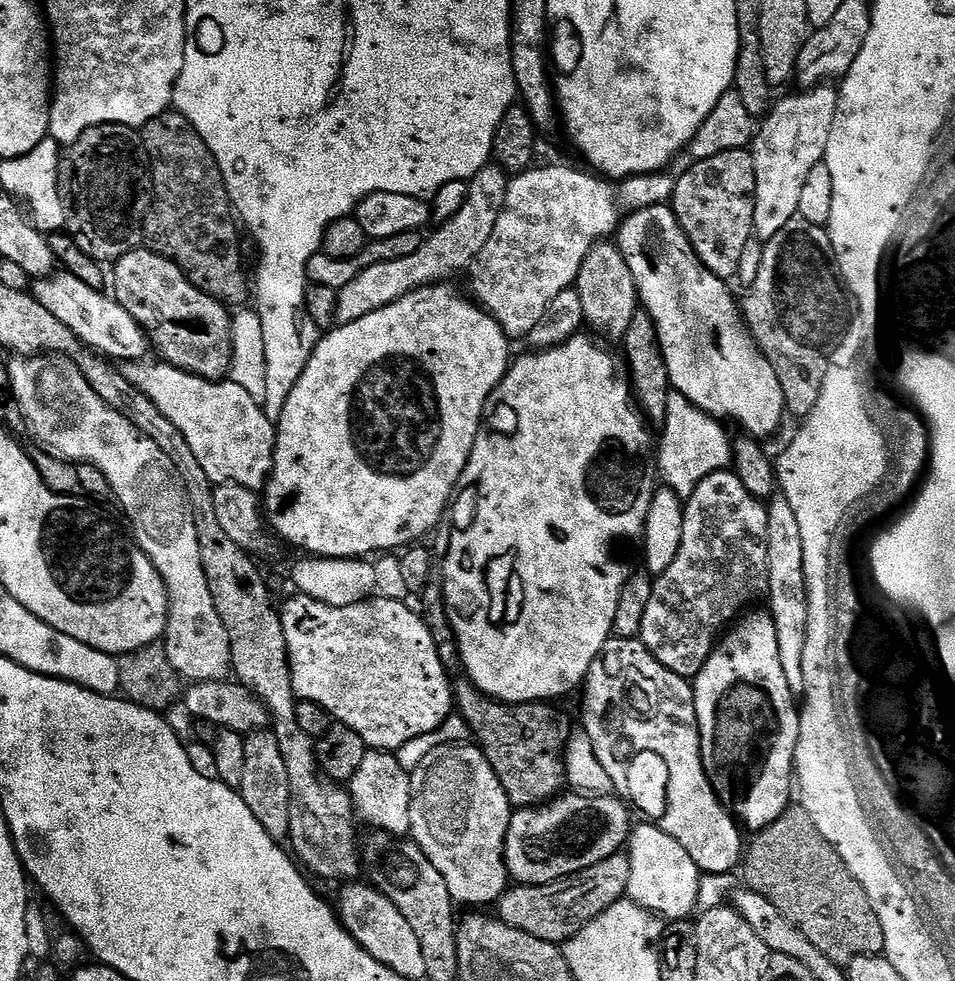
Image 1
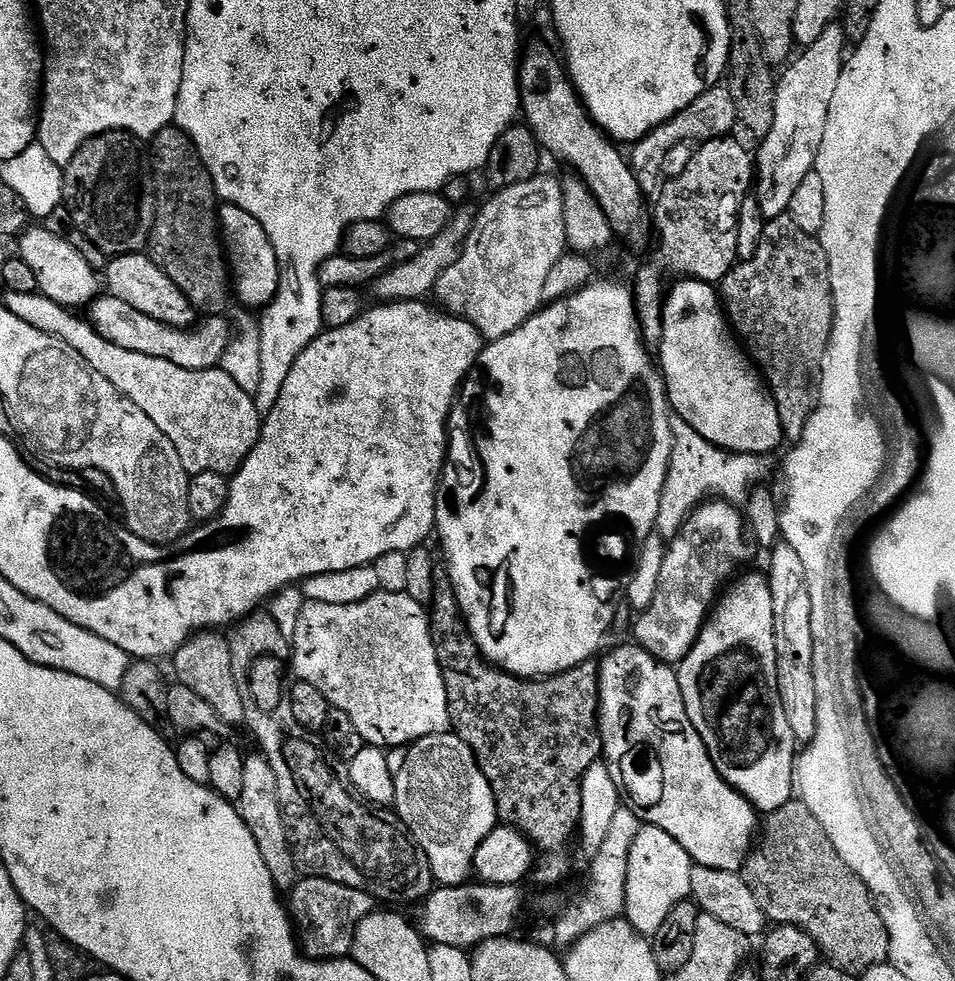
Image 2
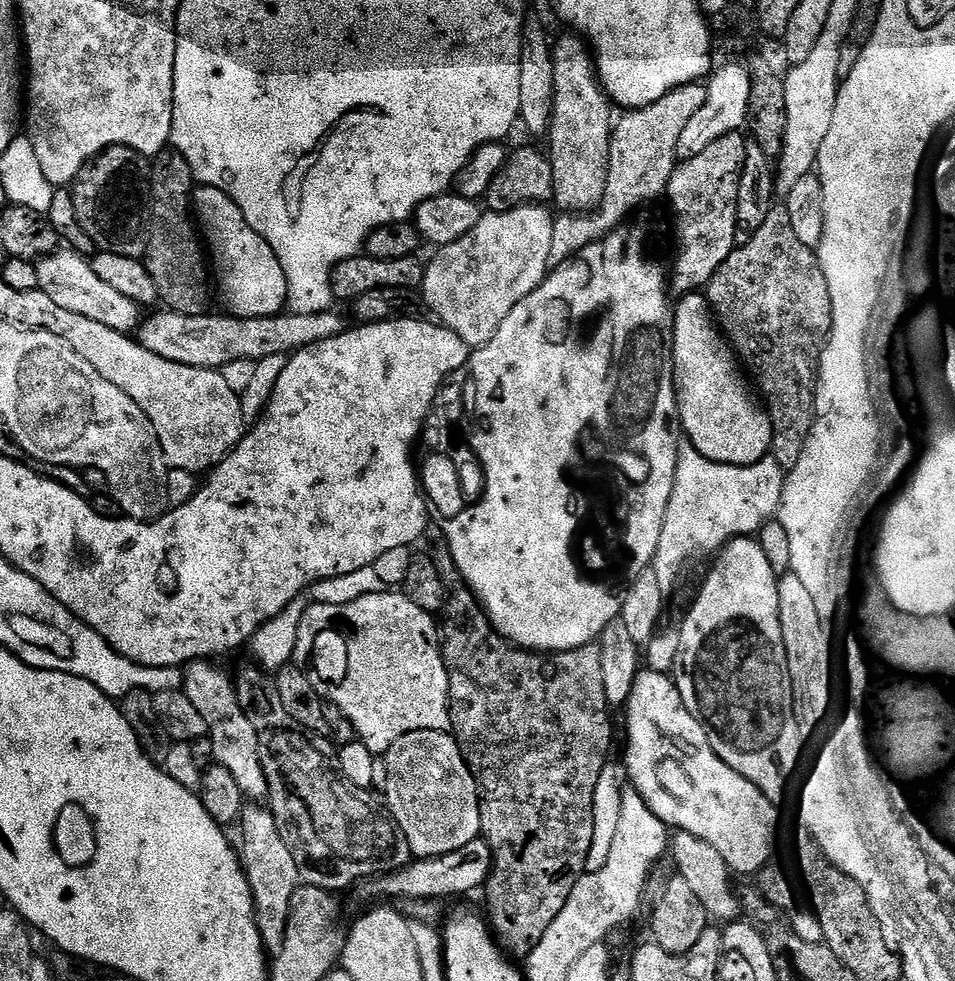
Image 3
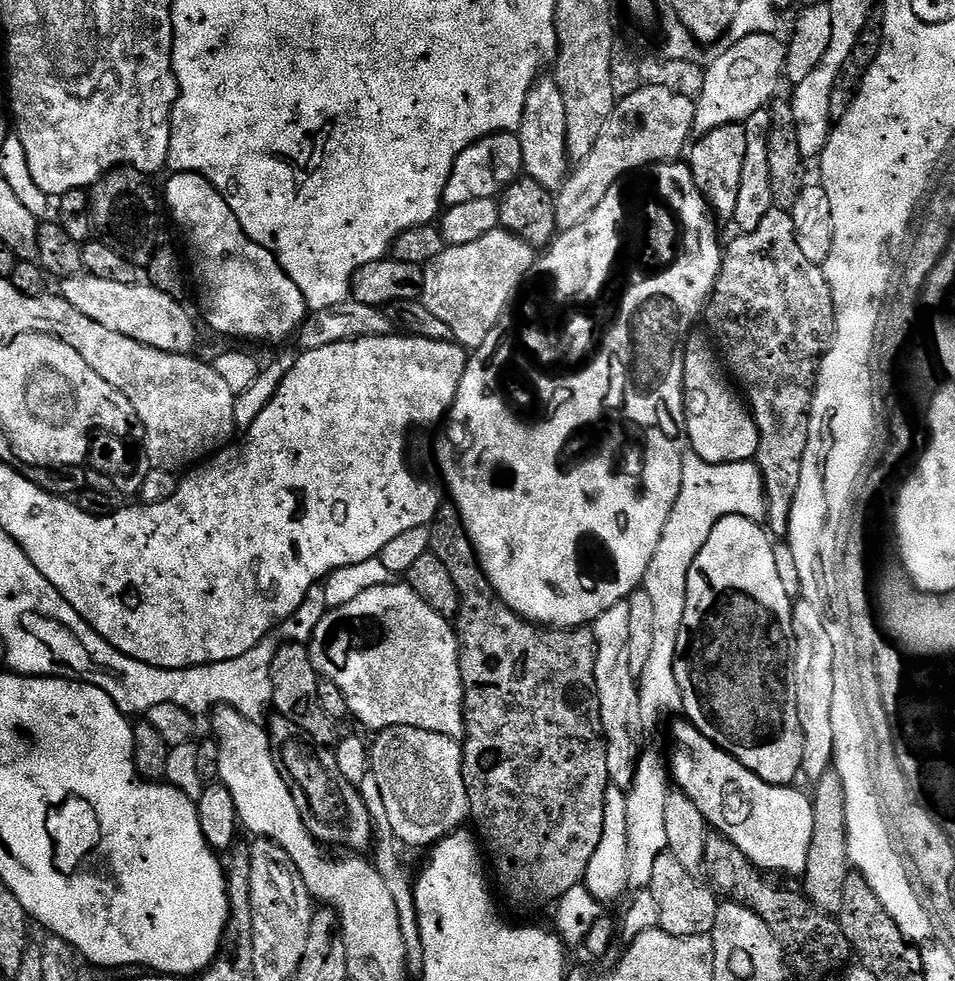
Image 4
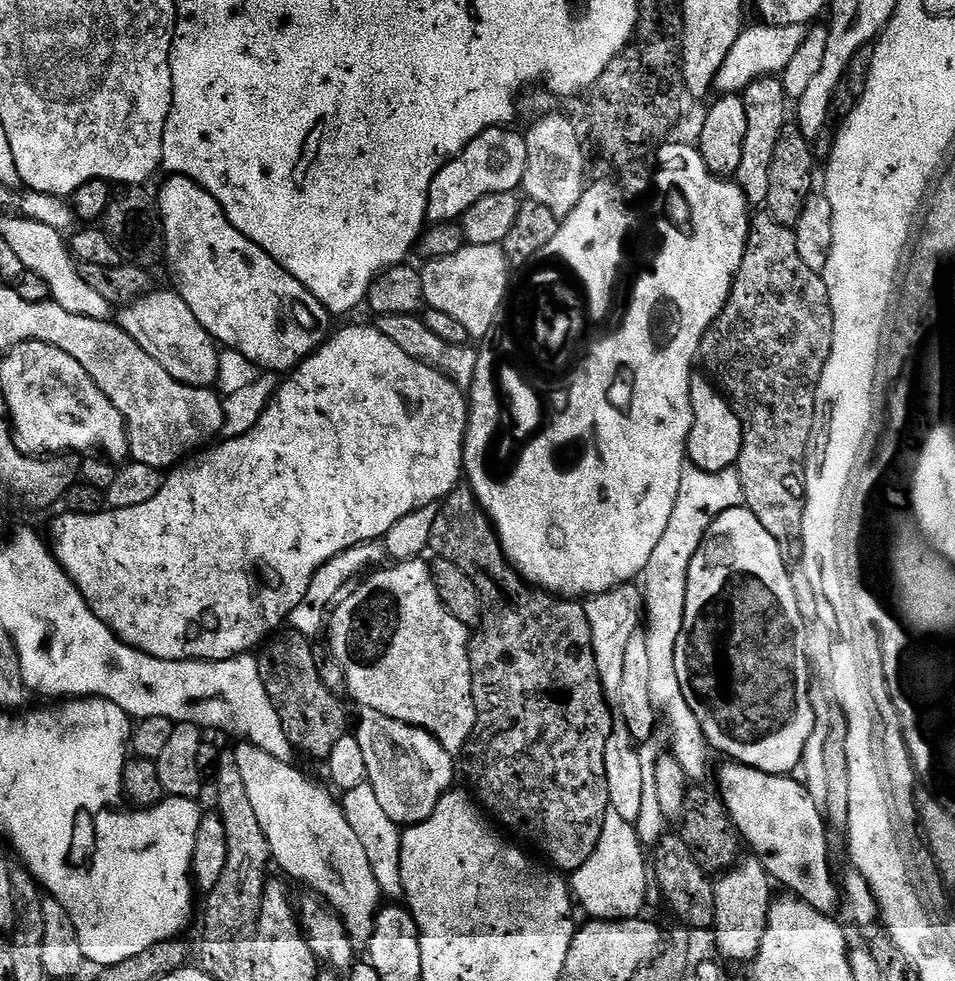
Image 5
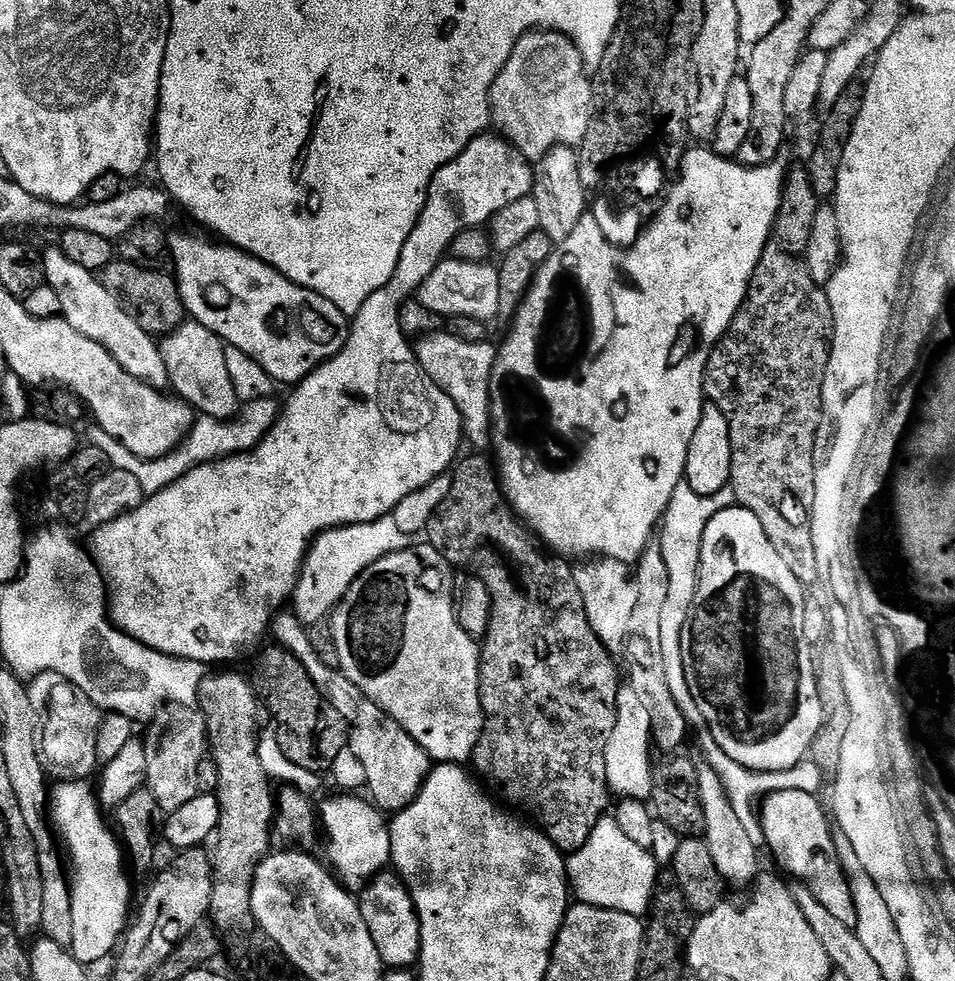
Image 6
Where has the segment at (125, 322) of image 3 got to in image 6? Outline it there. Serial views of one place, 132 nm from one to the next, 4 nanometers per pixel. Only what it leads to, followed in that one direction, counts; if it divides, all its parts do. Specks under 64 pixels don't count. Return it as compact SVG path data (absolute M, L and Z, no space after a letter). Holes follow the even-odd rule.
M185 319L173 332L159 341L162 362L166 362L168 383L179 399L190 405L200 416L218 421L231 419L239 411L240 401L230 380L226 365L225 343L197 320Z

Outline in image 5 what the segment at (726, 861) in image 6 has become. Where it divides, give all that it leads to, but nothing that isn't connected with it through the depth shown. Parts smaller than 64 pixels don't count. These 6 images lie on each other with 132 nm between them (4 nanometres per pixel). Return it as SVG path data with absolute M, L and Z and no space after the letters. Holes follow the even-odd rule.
M758 858L751 859L741 859L735 868L725 871L712 886L716 911L714 933L716 932L716 944L725 956L725 961L755 960L760 952L762 934L768 925L768 912L772 909L774 899L774 884L762 861Z

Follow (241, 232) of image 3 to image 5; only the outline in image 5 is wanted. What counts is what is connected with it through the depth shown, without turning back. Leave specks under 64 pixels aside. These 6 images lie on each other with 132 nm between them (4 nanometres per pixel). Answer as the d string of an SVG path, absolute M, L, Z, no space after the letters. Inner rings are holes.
M175 174L169 175L167 178L169 180L161 186L160 192L158 191L158 203L160 205L160 221L164 223L164 254L167 263L172 263L172 272L176 275L175 291L180 293L181 298L186 302L186 306L190 306L190 310L194 310L194 318L198 318L198 322L202 322L202 326L206 326L225 349L238 354L246 354L246 358L250 358L250 362L254 362L256 367L264 372L277 374L291 372L293 368L299 365L301 360L311 356L328 339L334 328L334 325L332 325L333 313L324 308L322 302L318 302L318 298L314 298L314 294L310 294L310 290L306 290L306 286L302 286L302 282L298 282L298 278L294 278L281 264L274 262L274 258L270 258L270 254L266 254L266 250L262 250L257 244L250 242L250 238L242 235L228 221L222 206L218 206L215 198L202 186L198 186L198 182L194 182L188 176Z

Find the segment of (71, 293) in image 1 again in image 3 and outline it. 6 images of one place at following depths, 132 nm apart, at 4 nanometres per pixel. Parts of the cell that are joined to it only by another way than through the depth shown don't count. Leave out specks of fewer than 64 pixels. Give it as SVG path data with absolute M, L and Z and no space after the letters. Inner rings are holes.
M160 310L157 316L143 321L138 329L140 344L150 354L178 362L182 366L215 368L222 370L230 362L243 360L261 361L271 356L288 356L323 340L329 340L345 331L346 323L336 310L294 316L281 314L262 318L242 318L231 314L224 316L187 316L177 312Z

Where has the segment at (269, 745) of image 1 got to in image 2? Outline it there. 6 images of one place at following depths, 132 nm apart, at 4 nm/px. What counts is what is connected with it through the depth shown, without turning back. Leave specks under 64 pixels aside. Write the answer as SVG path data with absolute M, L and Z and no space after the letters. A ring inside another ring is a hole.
M263 754L245 755L242 794L238 801L238 811L250 834L254 834L254 842L258 842L258 854L262 854L266 862L266 870L270 870L270 878L274 878L277 889L290 890L296 885L298 869L294 862L294 854L288 846L288 831L282 818L282 806L278 802L278 780L270 770L270 764Z

